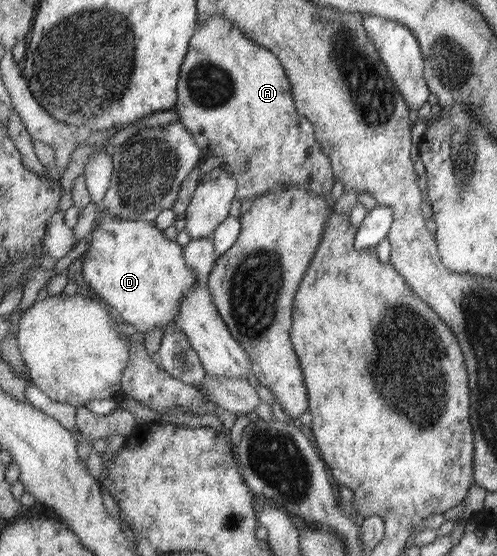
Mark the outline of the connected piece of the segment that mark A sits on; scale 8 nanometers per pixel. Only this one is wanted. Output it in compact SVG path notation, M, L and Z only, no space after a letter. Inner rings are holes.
M220 17L211 18L192 35L178 83L178 101L173 109L178 113L177 121L187 127L204 151L226 159L225 170L232 172L239 183L240 201L255 200L272 187L286 183L323 195L332 190L334 177L330 165L316 161L322 159L322 147L320 142L316 143L312 123L296 109L281 61L269 49L248 39L236 23Z

